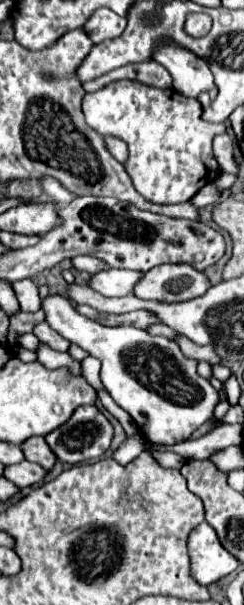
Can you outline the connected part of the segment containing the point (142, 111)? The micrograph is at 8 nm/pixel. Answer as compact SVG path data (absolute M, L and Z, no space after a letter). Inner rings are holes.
M131 79L113 81L93 93L83 95L81 109L85 113L85 121L99 135L113 135L123 139L129 145L129 159L125 163L127 173L133 179L135 189L153 203L183 203L189 201L201 187L215 181L221 173L219 163L213 155L211 141L217 133L225 133L225 123L211 123L201 117L203 107L197 99L183 97L175 93L175 89L157 89L143 85Z

